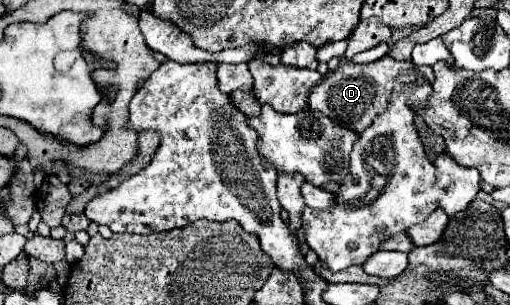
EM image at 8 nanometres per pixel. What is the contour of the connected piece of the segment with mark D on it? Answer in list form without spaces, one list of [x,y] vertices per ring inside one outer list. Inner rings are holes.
[[[382,56],[372,64],[342,62],[336,70],[328,72],[322,78],[322,82],[318,82],[312,88],[308,104],[312,110],[326,114],[328,118],[340,122],[342,126],[348,126],[356,132],[364,132],[368,126],[372,126],[372,120],[376,118],[376,114],[382,114],[384,106],[388,106],[386,102],[396,88],[400,72],[406,72],[412,68],[414,68],[412,60],[398,62],[392,56]]]

